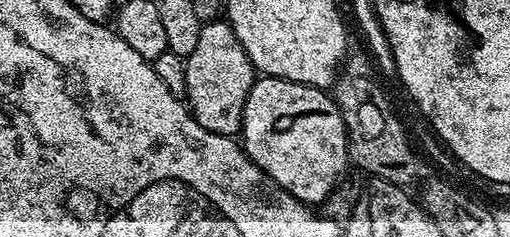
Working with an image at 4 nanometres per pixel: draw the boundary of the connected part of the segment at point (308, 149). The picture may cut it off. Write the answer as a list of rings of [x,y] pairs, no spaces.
[[[262,75],[254,79],[245,103],[239,136],[250,160],[255,161],[279,187],[310,206],[320,205],[333,193],[333,189],[346,175],[345,164],[350,163],[349,135],[345,133],[341,111],[337,109],[337,102],[332,95],[309,84],[296,84],[290,80],[280,80],[277,76]]]

